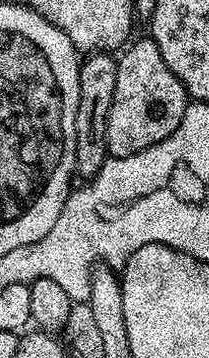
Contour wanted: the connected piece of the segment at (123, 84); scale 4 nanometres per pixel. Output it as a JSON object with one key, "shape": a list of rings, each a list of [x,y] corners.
{"shape":[[[152,39],[135,41],[117,57],[115,99],[111,99],[107,115],[107,147],[111,157],[135,155],[167,139],[179,127],[179,119],[183,119],[183,111],[191,103],[175,71],[163,63],[157,44]]]}

